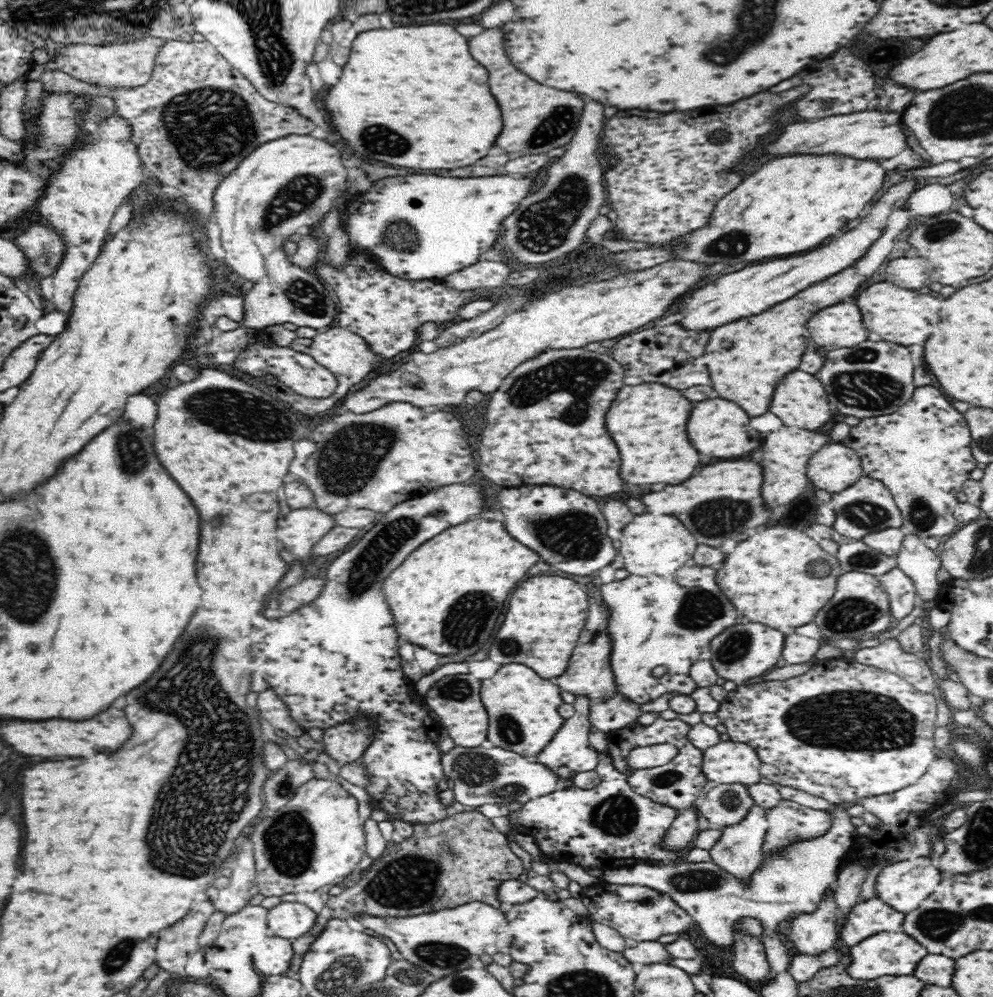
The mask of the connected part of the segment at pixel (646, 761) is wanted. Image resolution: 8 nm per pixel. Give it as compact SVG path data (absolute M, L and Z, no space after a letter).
M667 742L633 748L627 757L627 764L629 764L629 770L663 766L668 764L678 753L679 748Z

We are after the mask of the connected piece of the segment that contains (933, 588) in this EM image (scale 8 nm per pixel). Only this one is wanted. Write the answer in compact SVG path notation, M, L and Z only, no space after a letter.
M907 533L898 554L895 555L895 560L897 567L913 581L916 587L917 604L895 628L885 632L875 632L871 638L896 639L901 632L912 626L916 619L923 617L923 606L929 600L935 600L940 592L941 584L937 576L941 568L941 558L928 548L919 536Z

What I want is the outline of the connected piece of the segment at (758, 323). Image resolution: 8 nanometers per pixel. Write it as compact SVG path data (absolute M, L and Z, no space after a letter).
M854 260L853 264L842 268L842 272L838 272L836 276L808 286L806 290L765 312L714 329L705 346L705 352L716 356L716 364L710 366L710 376L718 396L738 402L752 418L768 412L776 384L782 380L782 376L798 368L808 348L810 334L806 330L806 322L809 323L810 318L822 311L822 308L828 308L830 304L840 304L844 298L854 296L860 284L871 278L870 275L858 273L858 261Z

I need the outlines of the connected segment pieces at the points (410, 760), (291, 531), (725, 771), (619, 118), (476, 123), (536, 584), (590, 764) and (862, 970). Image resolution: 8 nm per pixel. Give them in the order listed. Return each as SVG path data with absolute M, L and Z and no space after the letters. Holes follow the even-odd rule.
M464 482L449 484L448 486L442 486L442 488L438 487L438 490L432 489L430 492L419 495L417 498L408 498L402 501L392 508L390 512L381 513L372 530L365 531L366 534L360 538L357 544L354 544L350 550L346 550L342 555L338 556L338 558L328 566L328 572L326 572L326 578L328 578L328 580L326 580L325 589L322 591L322 596L320 596L314 604L304 606L304 608L300 608L298 612L292 612L292 614L286 616L286 618L276 618L276 620L272 620L272 622L266 622L266 628L264 628L264 632L262 632L262 636L266 636L266 642L264 642L264 644L268 646L268 642L272 644L272 638L278 638L278 652L272 652L272 650L270 650L270 652L260 652L262 656L256 658L256 666L258 666L260 670L262 670L262 668L266 670L266 682L268 682L270 689L280 696L288 705L290 716L294 718L304 730L308 731L312 726L318 726L318 728L326 730L326 728L330 728L330 726L334 726L334 724L338 724L338 722L350 720L350 718L354 718L354 716L367 715L369 718L375 720L377 729L373 734L370 746L368 746L363 753L364 758L363 756L361 758L363 765L367 766L368 777L370 777L370 786L366 788L366 791L368 791L371 797L373 808L386 811L391 819L408 821L414 825L434 823L448 816L446 808L439 802L439 792L436 790L436 784L438 784L440 780L445 779L440 758L440 746L438 745L438 736L440 736L440 732L442 732L442 726L428 716L428 712L424 710L418 701L414 701L413 695L416 693L413 686L414 683L404 675L402 667L400 667L399 645L396 643L396 627L393 614L391 613L383 593L383 580L388 578L388 575L394 571L394 568L398 568L398 566L406 560L408 554L412 554L418 546L424 544L426 540L434 538L436 534L444 532L446 528L452 528L452 526L456 526L456 524L462 524L462 522L466 522L470 516L480 514L482 508L484 508L484 504L486 504L486 494L484 494L484 490L482 490L480 486L476 486L476 484Z
M311 505L292 509L284 518L286 528L280 530L280 542L293 557L307 559L312 546L336 526L333 515Z
M727 738L702 751L702 774L710 786L720 784L759 784L761 762L749 744Z
M802 84L782 94L760 92L746 100L734 102L730 106L698 108L692 112L660 114L660 112L648 112L648 110L624 110L605 122L604 134L612 144L612 151L619 157L619 161L611 171L603 173L607 184L606 190L608 190L608 205L617 214L617 218L613 221L613 235L619 235L625 244L634 245L629 249L621 247L616 250L617 264L621 268L641 271L672 260L674 255L668 249L664 249L664 244L670 244L676 238L682 238L684 234L706 224L717 200L730 190L734 190L743 181L746 176L738 174L740 160L748 156L760 144L760 136L770 132L770 126L772 126L770 116L774 108L780 104L792 102L808 92L810 92L810 86ZM714 130L726 130L730 136L721 144L712 144L708 136Z
M426 24L426 26L420 26L420 28L414 28L414 26L408 26L408 28L404 28L404 26L396 26L396 28L390 28L390 30L386 30L386 28L378 28L378 30L362 32L362 34L354 40L354 46L352 46L352 52L350 52L350 60L348 60L348 64L344 66L338 84L332 86L332 88L327 88L325 94L326 96L320 96L318 102L322 108L326 108L326 114L332 114L332 124L334 124L336 128L338 128L338 124L344 124L344 130L350 130L350 144L352 144L354 148L362 148L362 154L366 154L366 158L374 158L374 160L386 162L386 164L382 165L392 164L392 166L402 166L402 168L420 168L420 170L438 170L438 168L440 168L440 170L450 170L450 168L458 168L458 166L468 166L468 164L474 164L476 160L480 160L482 156L488 154L488 150L494 146L496 136L498 136L500 130L502 130L502 116L500 116L500 108L498 108L494 96L490 94L486 68L482 68L482 64L478 64L478 62L470 56L470 52L468 52L468 40L464 40L464 36L460 36L460 34L456 32L456 28L452 28L452 26L448 26L448 24Z
M560 576L528 578L510 596L504 622L490 644L488 658L498 664L526 664L542 678L555 681L566 670L586 620L588 596L578 582Z
M576 696L573 703L574 714L565 719L552 740L534 756L534 760L556 772L560 766L568 766L573 772L595 770L598 764L598 751L590 748L588 734L590 721L588 697Z
M904 931L880 932L873 934L870 938L862 940L862 944L855 944L850 950L850 964L846 973L855 979L876 980L880 976L910 976L916 968L916 964L926 956L928 951L920 946L913 936L908 936Z

